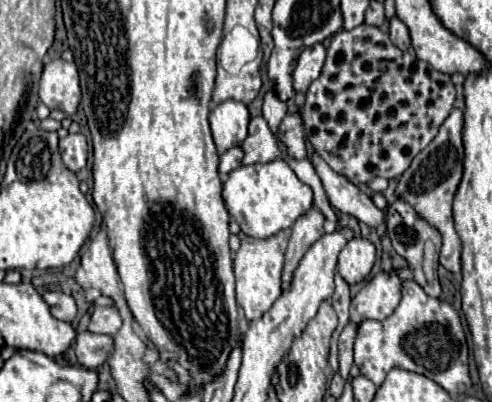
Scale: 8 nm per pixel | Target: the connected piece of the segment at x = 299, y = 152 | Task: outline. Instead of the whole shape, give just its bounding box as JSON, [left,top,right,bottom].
[278,115,306,159]

